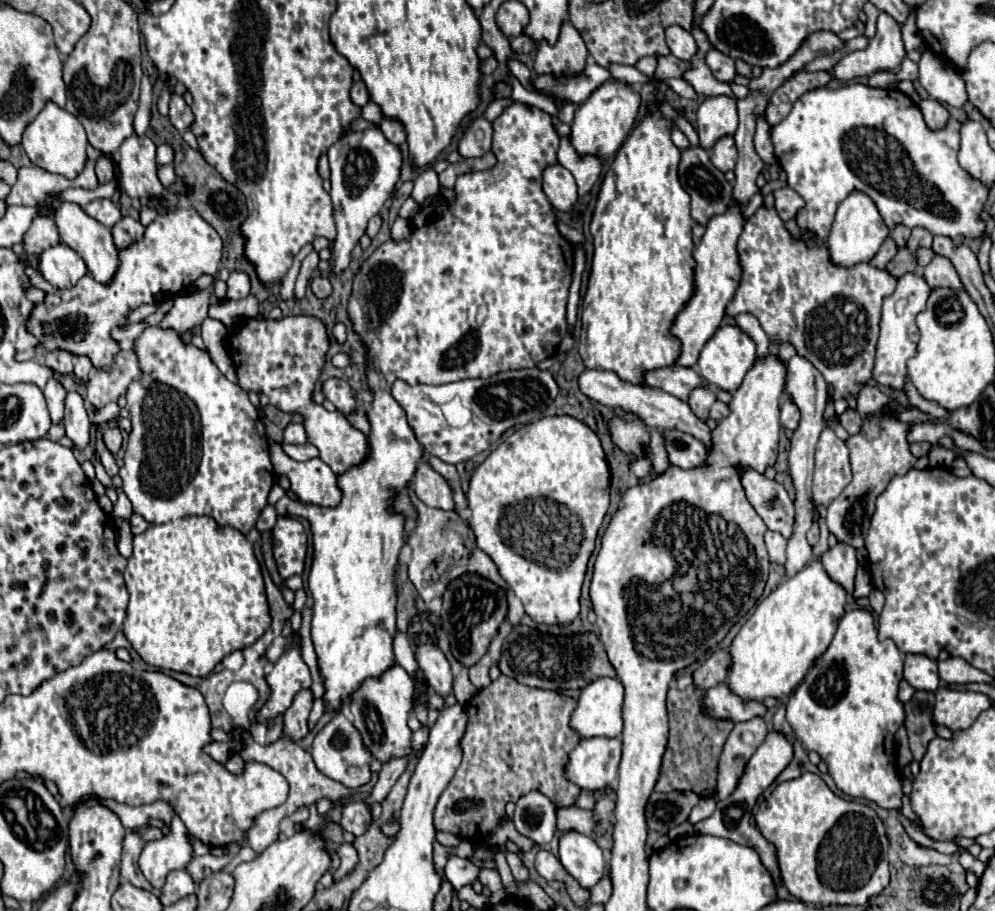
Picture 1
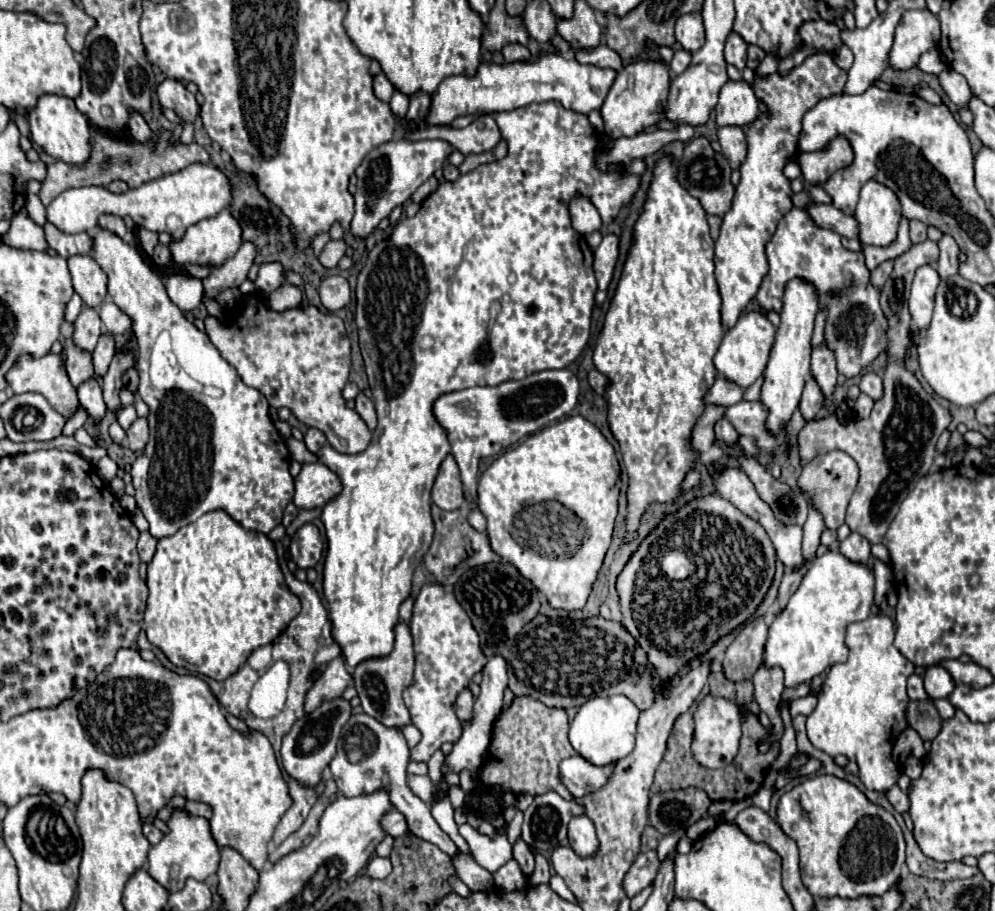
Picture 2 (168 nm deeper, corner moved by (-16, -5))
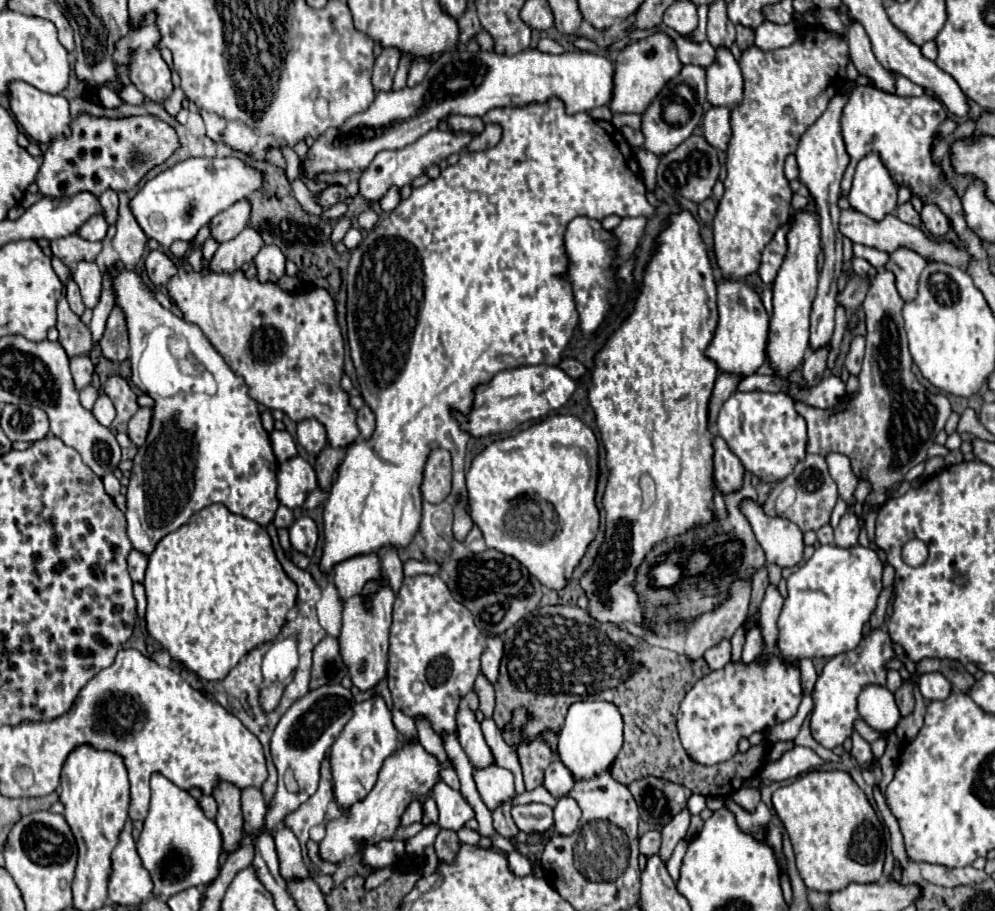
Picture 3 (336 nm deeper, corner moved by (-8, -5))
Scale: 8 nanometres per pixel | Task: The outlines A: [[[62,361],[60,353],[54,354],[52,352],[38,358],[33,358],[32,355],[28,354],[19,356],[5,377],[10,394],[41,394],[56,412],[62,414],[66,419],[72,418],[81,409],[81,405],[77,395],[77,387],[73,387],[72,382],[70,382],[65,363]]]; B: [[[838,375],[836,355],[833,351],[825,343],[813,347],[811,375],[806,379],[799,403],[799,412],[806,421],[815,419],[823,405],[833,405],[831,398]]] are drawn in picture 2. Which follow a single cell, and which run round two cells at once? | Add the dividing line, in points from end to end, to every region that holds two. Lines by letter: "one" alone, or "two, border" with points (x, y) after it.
A: one
B: two, border (810, 375), (815, 379), (823, 394), (824, 404)

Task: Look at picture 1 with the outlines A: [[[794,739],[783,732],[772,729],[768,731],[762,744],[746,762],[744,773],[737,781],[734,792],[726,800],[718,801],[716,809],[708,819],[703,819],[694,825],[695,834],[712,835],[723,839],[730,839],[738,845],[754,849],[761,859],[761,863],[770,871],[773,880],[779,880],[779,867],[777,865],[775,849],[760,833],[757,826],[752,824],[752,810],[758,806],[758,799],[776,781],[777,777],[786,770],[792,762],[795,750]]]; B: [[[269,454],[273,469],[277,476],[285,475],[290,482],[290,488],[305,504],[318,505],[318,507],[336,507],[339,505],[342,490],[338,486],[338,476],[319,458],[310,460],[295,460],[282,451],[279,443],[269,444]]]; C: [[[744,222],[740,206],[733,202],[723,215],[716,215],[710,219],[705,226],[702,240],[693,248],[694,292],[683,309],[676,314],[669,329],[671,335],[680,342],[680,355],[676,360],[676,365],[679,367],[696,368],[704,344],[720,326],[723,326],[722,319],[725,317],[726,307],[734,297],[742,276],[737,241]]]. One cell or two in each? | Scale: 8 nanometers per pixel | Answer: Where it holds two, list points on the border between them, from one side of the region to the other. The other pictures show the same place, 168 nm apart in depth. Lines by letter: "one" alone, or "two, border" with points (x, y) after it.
A: one
B: one
C: one

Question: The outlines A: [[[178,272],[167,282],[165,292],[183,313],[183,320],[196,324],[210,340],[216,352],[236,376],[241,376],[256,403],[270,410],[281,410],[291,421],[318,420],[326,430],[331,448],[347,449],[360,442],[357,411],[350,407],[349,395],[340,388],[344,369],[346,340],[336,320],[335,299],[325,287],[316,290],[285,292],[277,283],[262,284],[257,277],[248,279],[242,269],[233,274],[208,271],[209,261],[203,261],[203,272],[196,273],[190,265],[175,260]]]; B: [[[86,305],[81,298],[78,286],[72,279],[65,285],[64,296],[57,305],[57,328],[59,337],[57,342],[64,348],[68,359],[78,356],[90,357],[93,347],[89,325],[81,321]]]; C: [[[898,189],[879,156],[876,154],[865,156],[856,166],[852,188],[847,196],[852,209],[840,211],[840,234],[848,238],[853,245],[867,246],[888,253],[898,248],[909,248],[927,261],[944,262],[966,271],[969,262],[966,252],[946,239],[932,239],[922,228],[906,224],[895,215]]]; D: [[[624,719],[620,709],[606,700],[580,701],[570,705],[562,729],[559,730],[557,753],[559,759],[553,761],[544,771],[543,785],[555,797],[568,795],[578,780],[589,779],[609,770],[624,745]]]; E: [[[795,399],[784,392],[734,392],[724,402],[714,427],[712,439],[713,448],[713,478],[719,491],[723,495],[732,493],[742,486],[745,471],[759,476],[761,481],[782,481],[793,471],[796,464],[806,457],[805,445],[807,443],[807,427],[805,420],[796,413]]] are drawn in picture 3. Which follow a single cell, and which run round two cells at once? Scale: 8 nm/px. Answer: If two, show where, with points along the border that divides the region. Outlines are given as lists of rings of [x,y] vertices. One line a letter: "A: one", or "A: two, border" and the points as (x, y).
A: one
B: two, border (64, 295), (68, 306), (80, 317)
C: two, border (852, 209), (856, 209), (877, 222), (888, 213), (894, 213)
D: two, border (559, 758), (568, 770), (576, 781)
E: two, border (715, 433), (739, 457), (745, 470)

